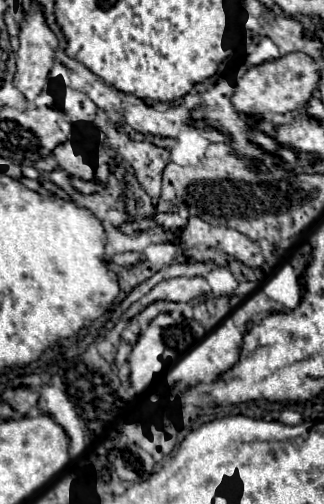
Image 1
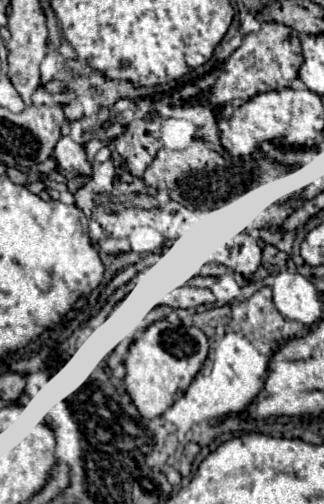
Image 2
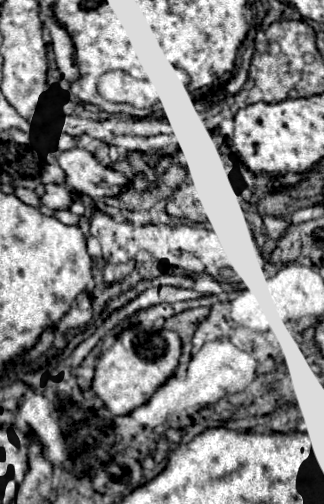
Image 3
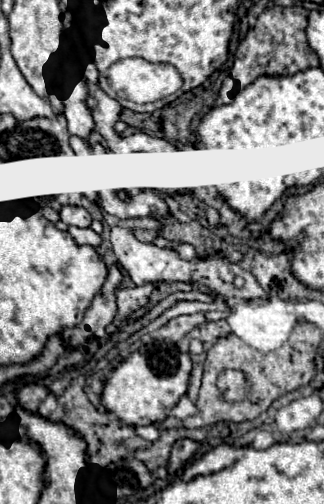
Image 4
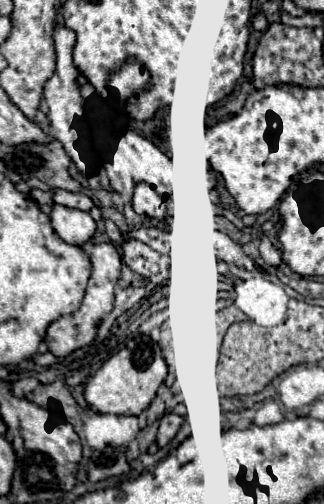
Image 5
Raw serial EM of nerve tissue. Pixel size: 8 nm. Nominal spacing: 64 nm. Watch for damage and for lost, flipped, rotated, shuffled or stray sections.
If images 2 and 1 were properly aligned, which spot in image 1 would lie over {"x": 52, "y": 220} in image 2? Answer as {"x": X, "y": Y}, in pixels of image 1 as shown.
{"x": 60, "y": 226}

